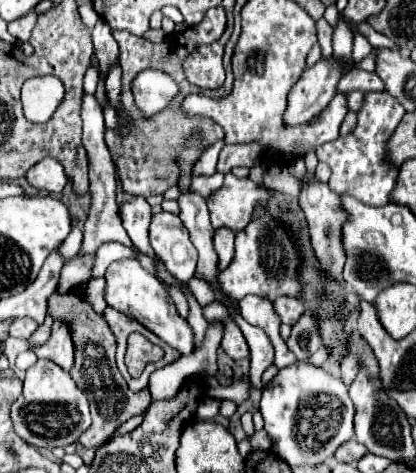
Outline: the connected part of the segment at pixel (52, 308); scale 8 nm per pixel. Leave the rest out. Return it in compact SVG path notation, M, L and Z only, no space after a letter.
M54 292L48 298L48 314L54 320L62 320L70 328L70 336L74 342L74 366L70 370L70 376L74 378L76 386L88 396L90 412L92 412L92 426L80 436L80 444L84 448L98 448L106 442L106 438L128 418L144 412L150 404L150 392L148 388L140 392L132 392L122 378L114 354L116 354L116 336L112 334L108 322L104 316L96 314L94 308L88 304L88 300L74 292Z

